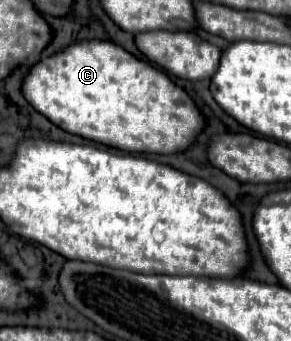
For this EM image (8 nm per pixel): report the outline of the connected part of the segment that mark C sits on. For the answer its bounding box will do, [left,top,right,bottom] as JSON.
[22,41,206,153]

